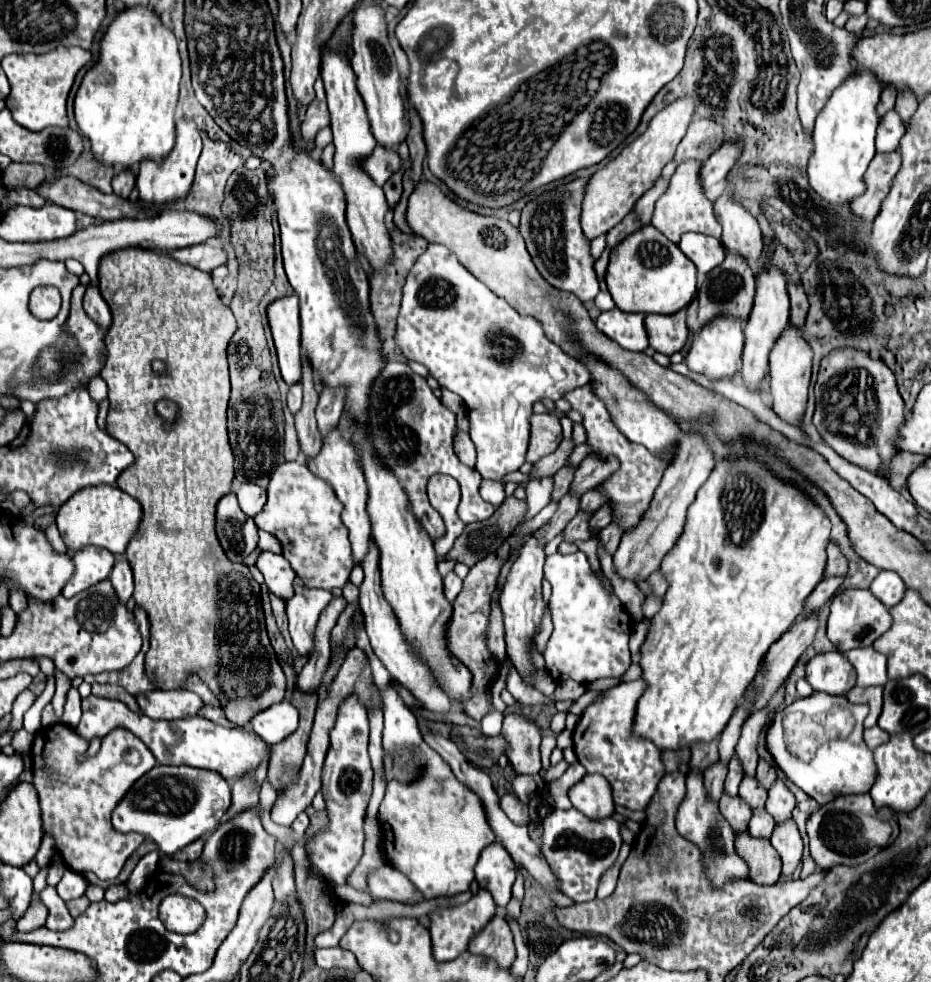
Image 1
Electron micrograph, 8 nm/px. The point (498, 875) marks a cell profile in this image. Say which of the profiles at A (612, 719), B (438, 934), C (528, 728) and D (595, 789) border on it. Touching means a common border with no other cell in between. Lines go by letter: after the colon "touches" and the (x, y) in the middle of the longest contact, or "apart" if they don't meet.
A: apart
B: touches (491, 896)
C: apart
D: apart

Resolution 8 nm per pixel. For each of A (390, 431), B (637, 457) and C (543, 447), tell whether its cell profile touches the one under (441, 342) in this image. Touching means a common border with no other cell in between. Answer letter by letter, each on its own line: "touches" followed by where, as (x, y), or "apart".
A: touches (479, 473)
B: touches (574, 389)
C: touches (528, 437)

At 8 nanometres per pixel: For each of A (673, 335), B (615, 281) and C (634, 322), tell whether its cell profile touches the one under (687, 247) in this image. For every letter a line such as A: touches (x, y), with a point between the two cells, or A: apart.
A: apart
B: touches (688, 258)
C: apart

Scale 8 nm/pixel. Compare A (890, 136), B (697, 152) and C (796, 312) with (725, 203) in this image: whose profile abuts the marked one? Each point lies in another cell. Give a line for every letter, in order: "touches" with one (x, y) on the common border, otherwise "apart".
A: apart
B: apart
C: apart

